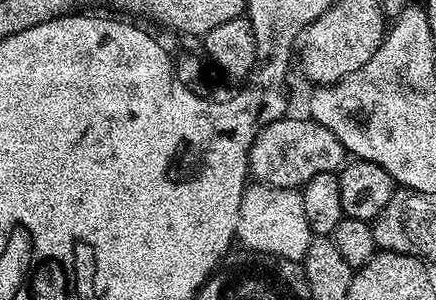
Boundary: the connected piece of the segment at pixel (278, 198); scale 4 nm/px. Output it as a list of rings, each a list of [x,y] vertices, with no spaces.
[[[250,186],[243,194],[245,204],[242,209],[242,220],[238,224],[238,229],[242,231],[242,239],[247,244],[252,244],[262,251],[262,255],[267,258],[279,256],[282,260],[294,260],[300,262],[308,254],[308,246],[312,239],[312,233],[308,226],[308,217],[304,214],[304,202],[301,191],[293,188],[271,188],[269,186]]]

